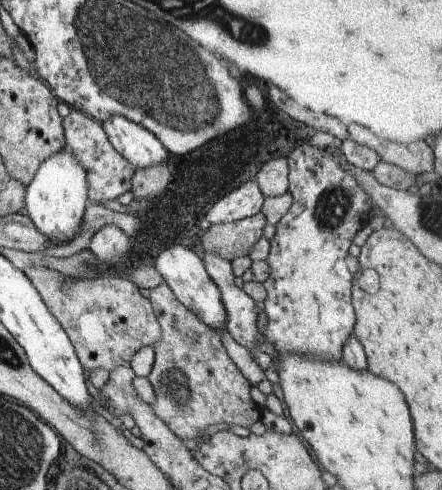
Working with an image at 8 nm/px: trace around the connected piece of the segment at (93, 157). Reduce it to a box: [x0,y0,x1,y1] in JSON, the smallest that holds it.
[62,109,137,204]

